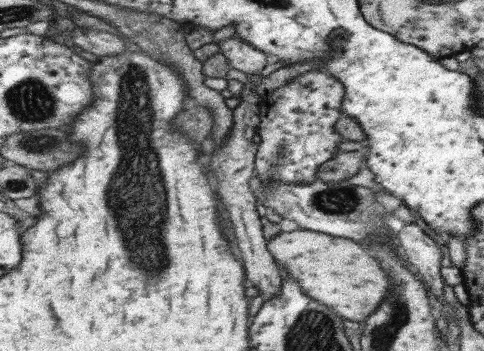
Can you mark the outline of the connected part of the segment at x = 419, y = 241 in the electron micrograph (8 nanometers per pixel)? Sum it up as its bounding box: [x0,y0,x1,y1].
[396,223,444,299]

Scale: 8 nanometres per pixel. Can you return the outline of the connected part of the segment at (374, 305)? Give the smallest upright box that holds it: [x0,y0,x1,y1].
[269,229,392,322]

